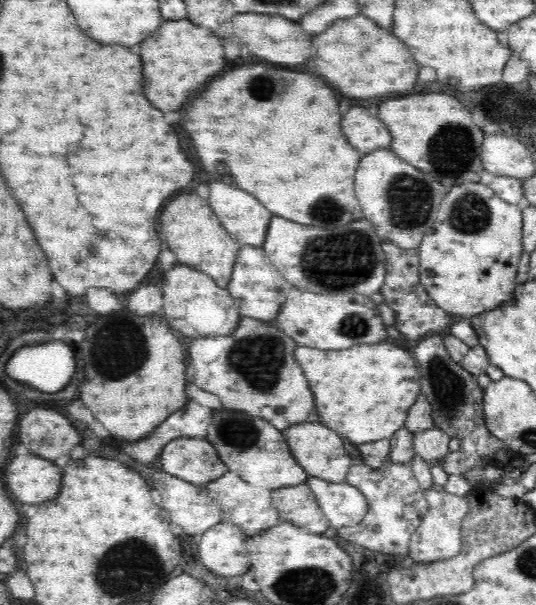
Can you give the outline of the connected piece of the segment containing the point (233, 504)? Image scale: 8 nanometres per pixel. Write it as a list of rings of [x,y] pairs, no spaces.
[[[226,470],[216,481],[205,485],[208,495],[216,501],[227,523],[232,523],[243,529],[247,536],[258,534],[278,523],[278,512],[273,507],[268,488],[260,488],[243,481],[236,472]]]

